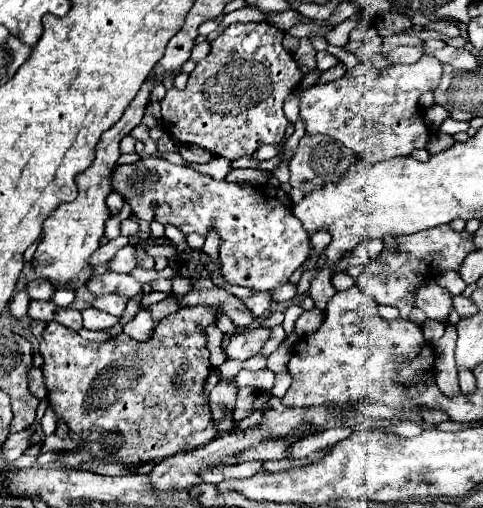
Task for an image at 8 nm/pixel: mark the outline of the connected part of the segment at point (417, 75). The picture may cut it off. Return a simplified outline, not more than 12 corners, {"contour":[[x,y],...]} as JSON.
{"contour":[[424,54],[308,88],[300,118],[368,162],[426,148]]}

